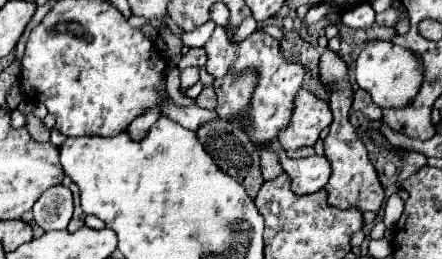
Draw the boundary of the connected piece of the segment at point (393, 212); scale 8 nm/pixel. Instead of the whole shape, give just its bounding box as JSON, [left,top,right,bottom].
[384,195,405,229]

